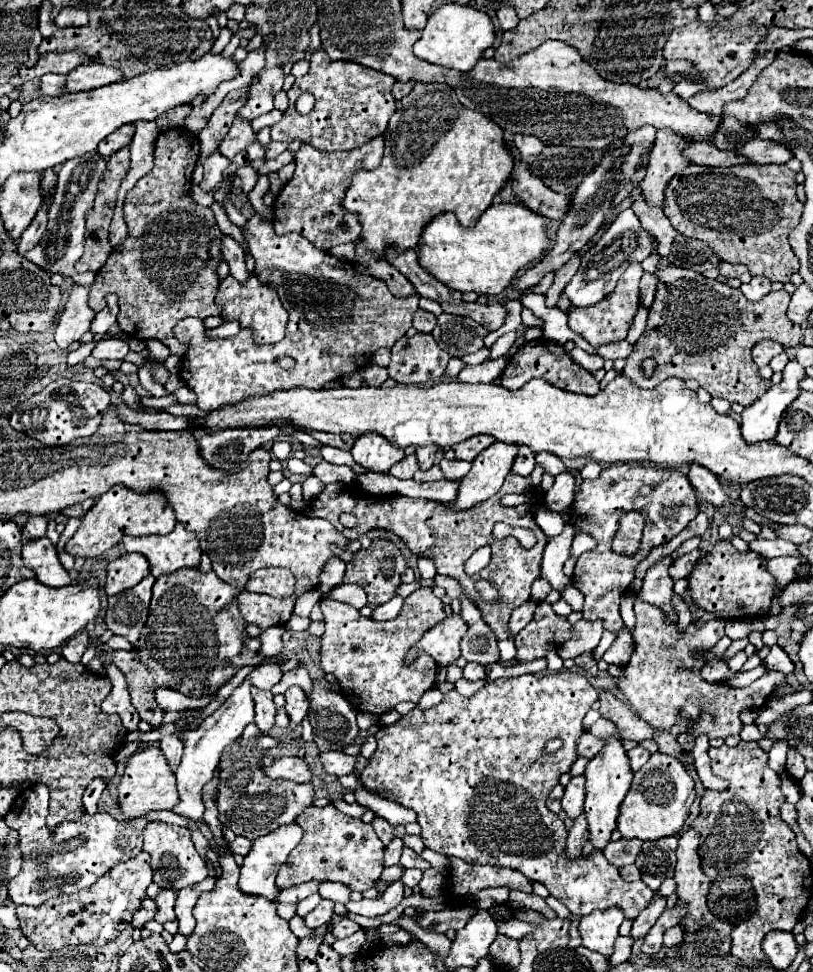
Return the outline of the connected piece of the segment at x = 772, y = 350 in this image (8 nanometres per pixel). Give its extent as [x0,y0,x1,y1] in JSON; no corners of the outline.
[752,340,784,368]

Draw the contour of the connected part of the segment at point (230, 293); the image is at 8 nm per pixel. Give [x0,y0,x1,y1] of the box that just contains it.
[216,274,288,344]

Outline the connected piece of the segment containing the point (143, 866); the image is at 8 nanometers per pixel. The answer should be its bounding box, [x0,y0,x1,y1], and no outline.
[16,852,150,950]

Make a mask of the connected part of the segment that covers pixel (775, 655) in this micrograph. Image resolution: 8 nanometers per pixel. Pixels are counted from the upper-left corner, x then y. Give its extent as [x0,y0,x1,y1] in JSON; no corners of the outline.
[764,644,794,674]

